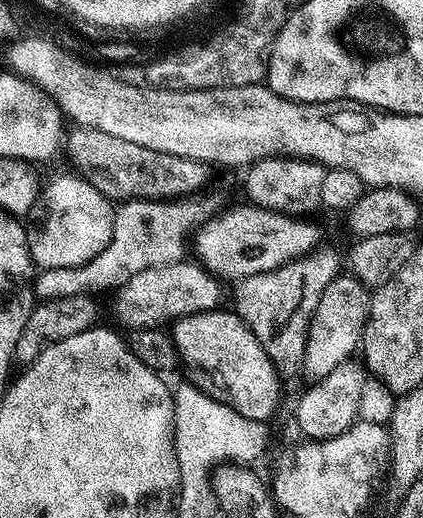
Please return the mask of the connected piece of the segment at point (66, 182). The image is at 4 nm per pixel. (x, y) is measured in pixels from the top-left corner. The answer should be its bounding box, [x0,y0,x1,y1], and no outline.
[27,174,115,269]

